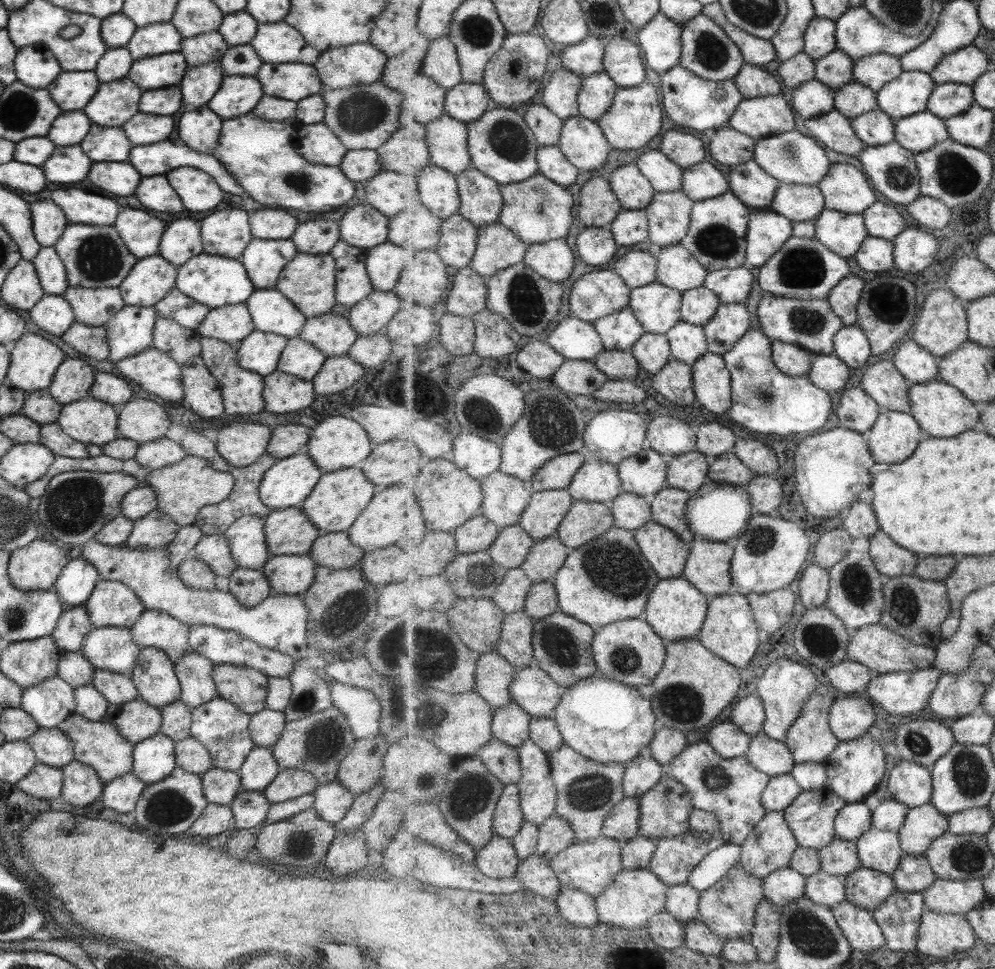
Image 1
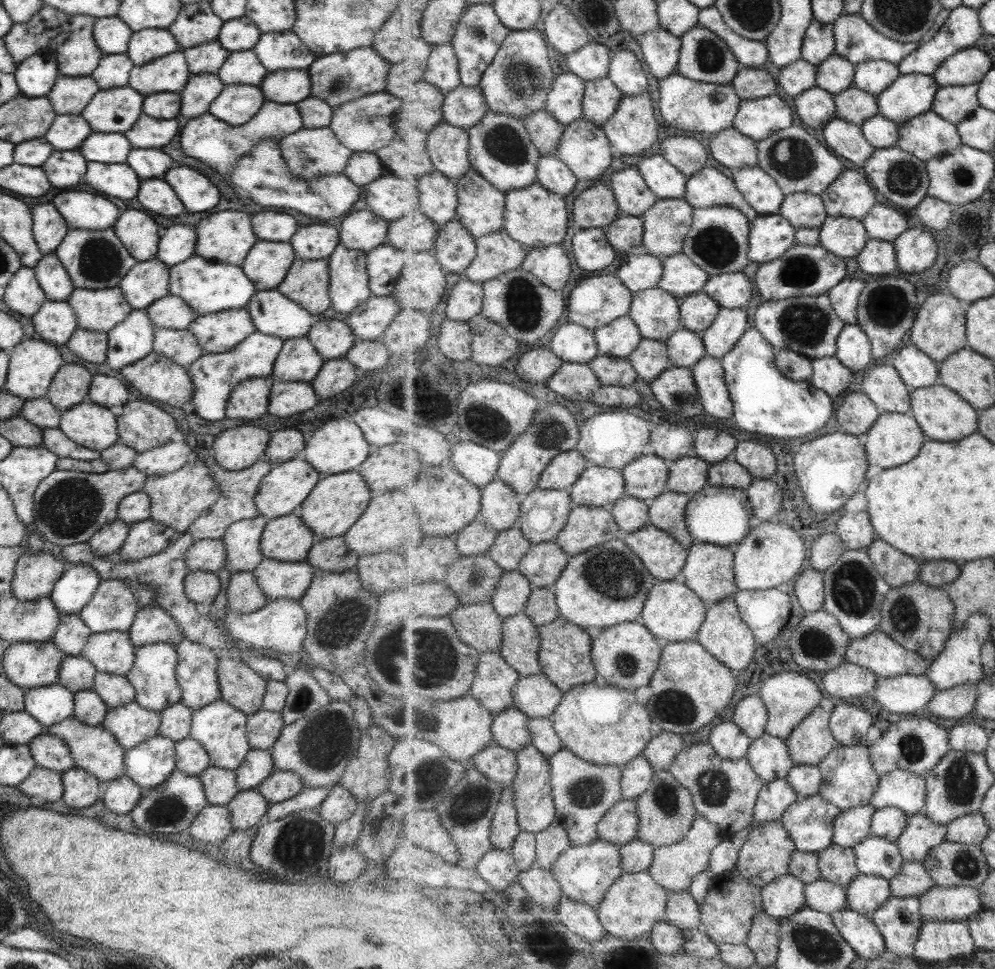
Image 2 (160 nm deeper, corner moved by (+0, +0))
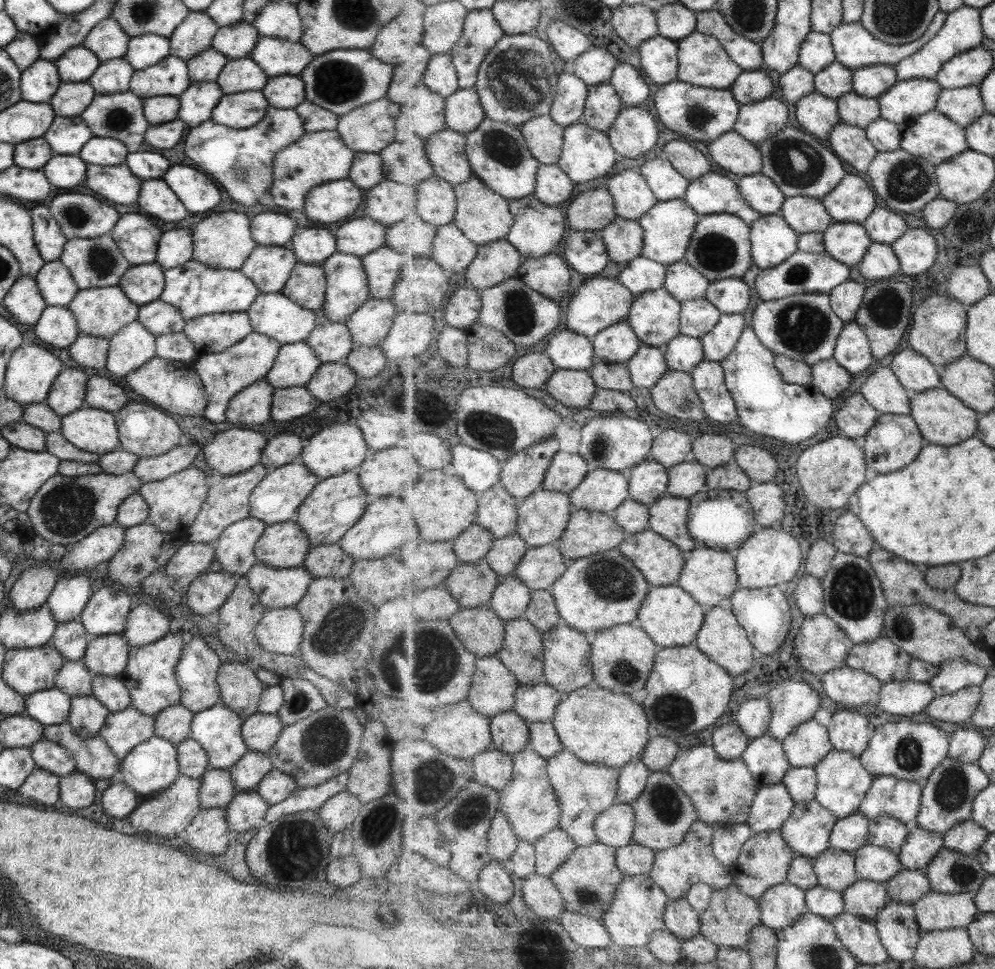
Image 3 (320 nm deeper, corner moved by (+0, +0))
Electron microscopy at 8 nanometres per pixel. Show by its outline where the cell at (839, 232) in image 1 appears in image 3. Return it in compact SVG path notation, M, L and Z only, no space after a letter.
M835 221L824 232L826 253L849 267L863 263L873 241L867 227L855 222Z

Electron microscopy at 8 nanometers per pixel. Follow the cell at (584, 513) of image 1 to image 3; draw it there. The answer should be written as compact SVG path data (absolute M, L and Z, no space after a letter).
M573 508L570 525L556 545L572 561L618 548L626 536L613 514Z

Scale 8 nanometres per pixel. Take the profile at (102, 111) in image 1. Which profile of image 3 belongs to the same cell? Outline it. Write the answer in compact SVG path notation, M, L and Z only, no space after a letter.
M128 90L118 91L115 94L96 94L78 117L89 127L92 136L119 140L129 152L137 152L145 148L143 134L148 122L142 113L142 99Z

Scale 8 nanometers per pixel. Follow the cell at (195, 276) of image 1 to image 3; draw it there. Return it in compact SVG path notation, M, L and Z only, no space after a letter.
M192 259L181 266L165 270L163 274L164 288L158 300L175 307L185 321L206 314L246 311L259 294L240 270L211 269Z

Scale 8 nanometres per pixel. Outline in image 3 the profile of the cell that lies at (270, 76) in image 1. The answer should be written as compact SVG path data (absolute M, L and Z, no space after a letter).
M298 76L268 77L265 86L260 90L268 106L275 108L294 109L306 100L304 84Z

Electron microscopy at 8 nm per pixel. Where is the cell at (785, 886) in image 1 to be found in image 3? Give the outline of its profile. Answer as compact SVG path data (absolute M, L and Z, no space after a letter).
M789 882L767 890L767 892L758 899L758 903L762 907L762 924L776 930L785 929L786 926L793 926L802 914L810 911L806 903L806 892L804 889Z

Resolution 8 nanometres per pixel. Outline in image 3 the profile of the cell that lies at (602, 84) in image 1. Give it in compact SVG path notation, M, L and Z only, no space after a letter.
M610 82L590 85L586 109L580 118L580 122L585 122L589 126L595 127L595 130L608 132L622 109L622 97Z

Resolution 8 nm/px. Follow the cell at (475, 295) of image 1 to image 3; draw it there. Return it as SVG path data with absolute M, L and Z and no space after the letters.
M466 285L451 296L451 301L439 315L440 322L455 329L467 330L479 322L482 308L482 292Z

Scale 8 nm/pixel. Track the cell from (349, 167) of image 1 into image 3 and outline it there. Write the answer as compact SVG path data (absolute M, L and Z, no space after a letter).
M354 153L347 179L359 188L371 188L379 184L384 179L380 156L373 153Z

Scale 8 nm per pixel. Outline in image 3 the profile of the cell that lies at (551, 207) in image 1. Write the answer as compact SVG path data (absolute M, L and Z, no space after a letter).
M534 194L523 198L510 199L510 209L514 214L514 225L506 239L518 247L519 253L524 260L543 259L549 255L557 244L563 240L567 226L565 226L565 216L558 206L547 206L545 202L537 198Z

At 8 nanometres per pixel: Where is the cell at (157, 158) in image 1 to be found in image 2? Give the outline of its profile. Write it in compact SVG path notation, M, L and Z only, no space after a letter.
M143 148L131 150L127 154L129 168L139 179L157 178L161 176L167 168L171 168L171 158L163 152L157 150L147 150Z

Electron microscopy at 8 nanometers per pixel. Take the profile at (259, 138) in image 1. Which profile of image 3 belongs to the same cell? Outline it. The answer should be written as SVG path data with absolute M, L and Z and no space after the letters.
M349 179L324 182L308 190L304 198L305 216L313 222L337 222L355 212L361 202L361 190Z

